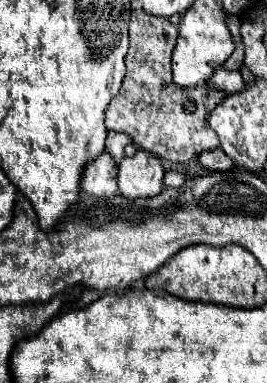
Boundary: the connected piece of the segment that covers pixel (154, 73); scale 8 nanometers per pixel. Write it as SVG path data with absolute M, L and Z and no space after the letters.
M129 23L129 53L125 57L127 73L121 91L107 107L105 125L111 131L125 131L133 141L171 163L187 165L197 161L199 153L217 149L217 133L209 129L207 117L217 107L217 101L225 97L211 83L195 85L193 89L181 89L173 85L171 77L171 53L179 29L171 23Z

